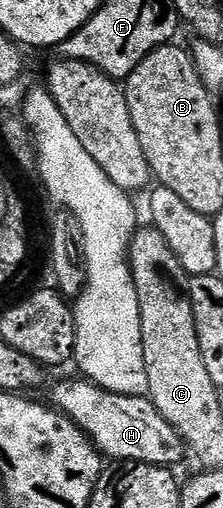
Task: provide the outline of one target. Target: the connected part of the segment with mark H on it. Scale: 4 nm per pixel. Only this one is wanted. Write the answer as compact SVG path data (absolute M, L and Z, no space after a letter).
M63 381L51 393L50 404L71 418L85 431L88 439L104 458L111 457L115 463L138 463L140 465L162 465L176 467L185 457L183 437L157 411L151 398L144 395L134 397L103 389L93 381Z

